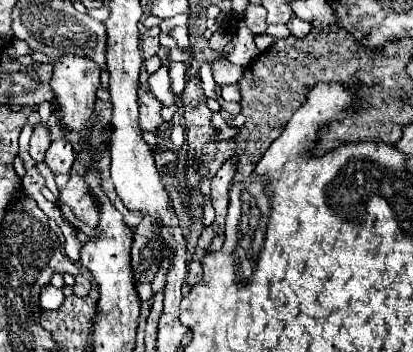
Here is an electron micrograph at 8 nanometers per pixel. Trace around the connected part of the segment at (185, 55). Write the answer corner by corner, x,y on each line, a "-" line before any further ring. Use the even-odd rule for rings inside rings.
174,47
169,52
169,62
182,62
186,66
190,65
193,61
194,53
192,49
183,50
180,47

